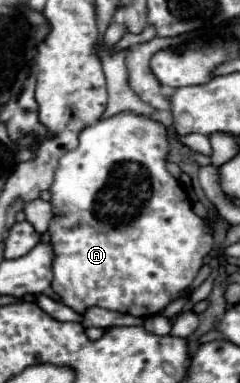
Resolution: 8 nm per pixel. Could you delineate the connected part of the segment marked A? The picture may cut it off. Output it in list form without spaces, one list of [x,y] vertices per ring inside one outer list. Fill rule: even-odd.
[[[131,113],[99,119],[85,127],[79,133],[79,145],[59,159],[49,187],[53,209],[49,235],[55,255],[53,291],[73,311],[83,313],[87,307],[97,305],[135,317],[151,317],[163,311],[169,301],[177,299],[199,273],[205,255],[213,249],[213,235],[207,235],[203,219],[193,213],[187,191],[165,169],[165,161],[165,127]]]

